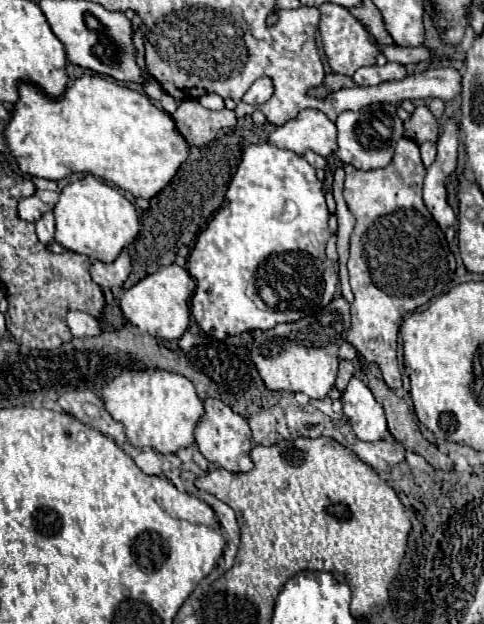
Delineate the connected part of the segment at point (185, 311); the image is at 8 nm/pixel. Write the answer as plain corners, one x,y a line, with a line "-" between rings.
177,264
165,266
141,282
137,282
133,288
123,290
121,296
121,310
125,318
135,324
139,330
149,332
151,336
165,338
165,340
179,340
191,322
189,312
189,300
195,290
195,280
185,268
179,268

